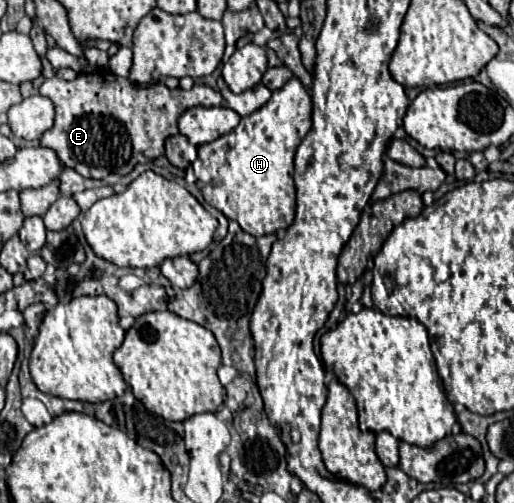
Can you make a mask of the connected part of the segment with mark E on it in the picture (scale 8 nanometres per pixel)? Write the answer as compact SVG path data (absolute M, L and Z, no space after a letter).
M98 69L92 73L78 75L74 81L62 81L58 77L46 79L40 87L40 93L48 95L56 107L54 127L40 137L42 147L50 147L52 151L56 151L58 159L66 167L78 171L82 177L92 177L92 179L106 179L110 173L128 175L138 163L146 163L164 155L164 141L170 135L176 135L176 121L186 109L196 105L202 107L222 105L222 95L202 83L196 83L190 91L182 91L182 89L170 91L164 83L138 89L132 87L128 79L118 77L108 69Z

